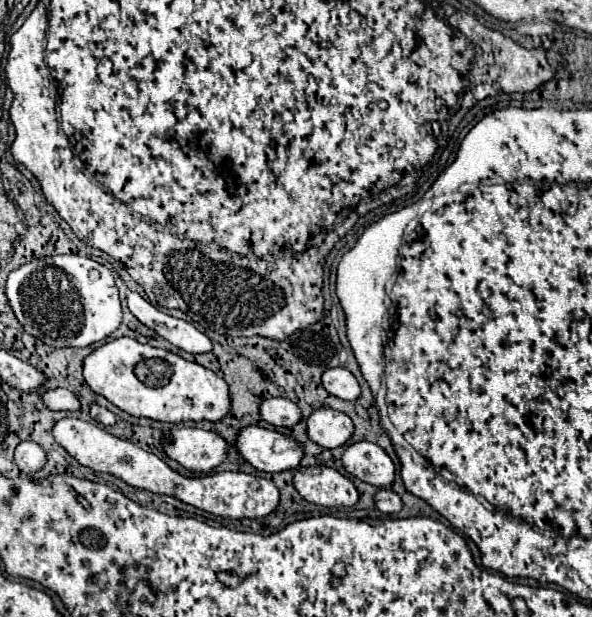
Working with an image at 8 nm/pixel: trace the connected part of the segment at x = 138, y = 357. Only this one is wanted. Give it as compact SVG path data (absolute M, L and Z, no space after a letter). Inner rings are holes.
M116 338L88 354L84 378L96 394L132 416L176 424L188 420L218 422L230 412L228 384L220 376L170 350L146 346L132 338Z

